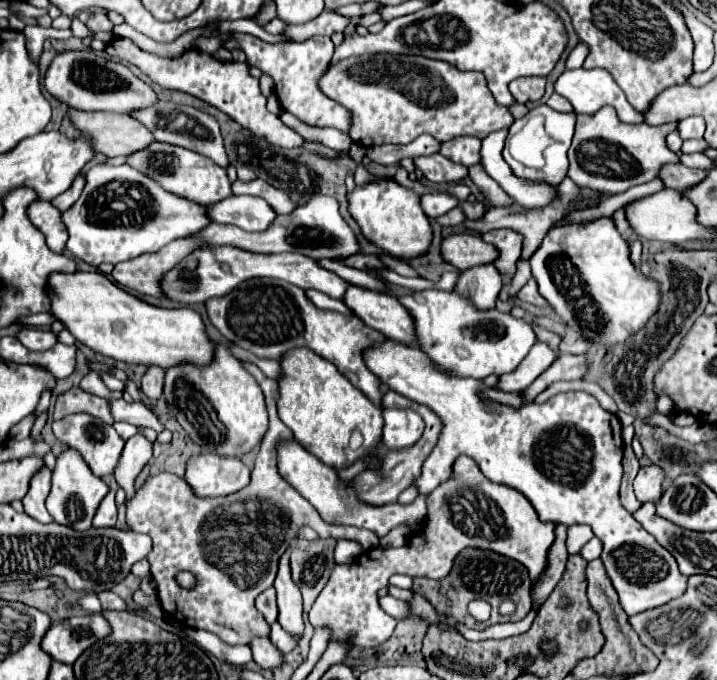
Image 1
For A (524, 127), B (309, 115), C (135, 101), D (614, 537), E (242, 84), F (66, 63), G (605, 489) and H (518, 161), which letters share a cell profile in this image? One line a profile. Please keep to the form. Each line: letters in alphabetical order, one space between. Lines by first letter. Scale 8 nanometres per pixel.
A H
B
C F
D G
E

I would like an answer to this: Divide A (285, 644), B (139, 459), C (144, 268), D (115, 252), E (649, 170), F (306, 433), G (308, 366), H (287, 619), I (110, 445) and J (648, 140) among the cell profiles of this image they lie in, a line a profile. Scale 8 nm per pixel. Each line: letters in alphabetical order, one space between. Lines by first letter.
A
B
C
D
E J
F G
H
I

